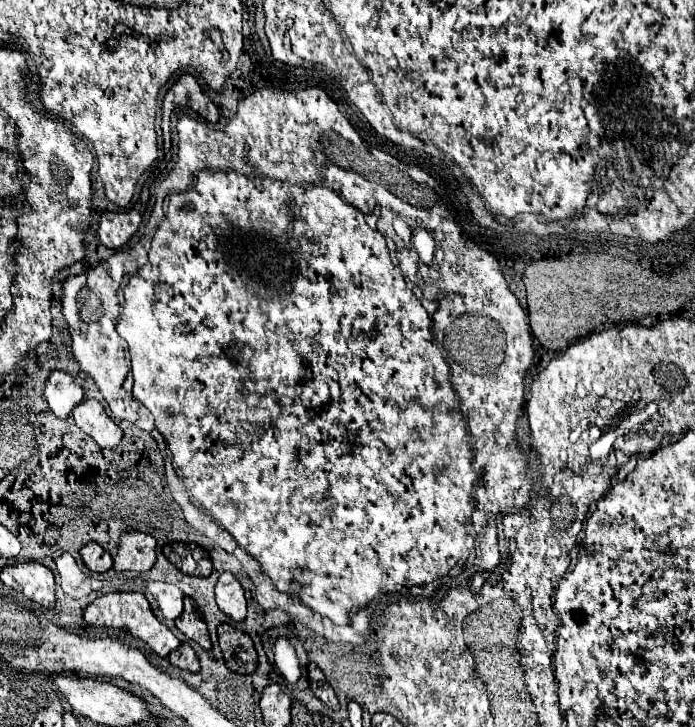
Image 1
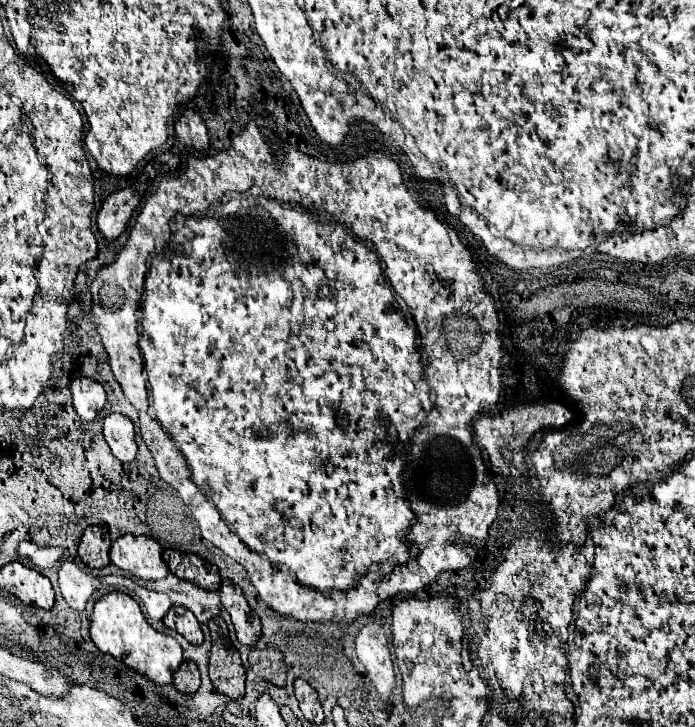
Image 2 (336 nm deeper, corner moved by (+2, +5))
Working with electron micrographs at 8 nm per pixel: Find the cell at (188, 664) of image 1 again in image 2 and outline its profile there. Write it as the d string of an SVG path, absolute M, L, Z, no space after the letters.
M183 662L181 668L173 676L173 686L179 692L185 692L185 696L189 696L189 694L197 692L199 684L201 684L201 680L199 680L197 664L195 662Z

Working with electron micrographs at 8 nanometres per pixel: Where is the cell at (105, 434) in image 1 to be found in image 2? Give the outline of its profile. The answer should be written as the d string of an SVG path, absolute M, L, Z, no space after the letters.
M109 414L103 424L103 436L115 458L121 462L133 462L137 454L133 422L123 414Z

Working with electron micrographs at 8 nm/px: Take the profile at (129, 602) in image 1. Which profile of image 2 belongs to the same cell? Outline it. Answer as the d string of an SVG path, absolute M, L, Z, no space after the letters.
M109 592L95 602L95 610L91 616L91 640L101 652L111 654L115 660L147 676L155 684L171 684L175 670L183 662L181 646L177 644L177 640L155 632L143 618L139 604L123 592Z

